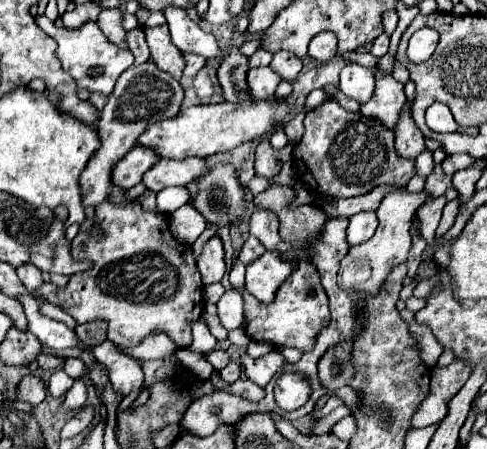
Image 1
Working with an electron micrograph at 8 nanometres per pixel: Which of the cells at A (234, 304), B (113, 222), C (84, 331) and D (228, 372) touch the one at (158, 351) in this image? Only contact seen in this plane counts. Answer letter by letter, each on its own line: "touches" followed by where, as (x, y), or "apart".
A: apart
B: touches (153, 333)
C: apart
D: apart

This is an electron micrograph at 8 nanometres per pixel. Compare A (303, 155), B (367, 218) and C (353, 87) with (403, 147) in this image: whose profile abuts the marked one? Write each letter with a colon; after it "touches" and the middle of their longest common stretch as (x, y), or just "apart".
A: touches (396, 150)
B: apart
C: apart

